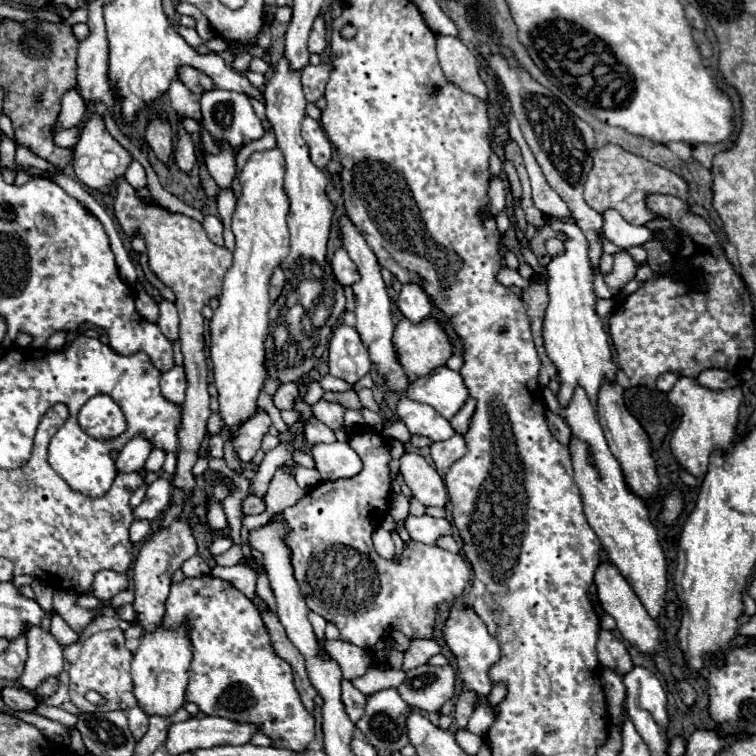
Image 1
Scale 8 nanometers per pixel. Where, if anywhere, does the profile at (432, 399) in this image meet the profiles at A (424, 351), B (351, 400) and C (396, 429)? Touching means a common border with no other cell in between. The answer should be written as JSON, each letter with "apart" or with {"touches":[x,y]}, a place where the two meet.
{"A":{"touches":[428,372]},"B":"apart","C":"apart"}

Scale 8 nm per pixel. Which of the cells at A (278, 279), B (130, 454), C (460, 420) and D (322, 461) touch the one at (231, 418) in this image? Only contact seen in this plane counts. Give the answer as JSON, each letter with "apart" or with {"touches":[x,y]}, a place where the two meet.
{"A":{"touches":[269,281]},"B":"apart","C":"apart","D":"apart"}

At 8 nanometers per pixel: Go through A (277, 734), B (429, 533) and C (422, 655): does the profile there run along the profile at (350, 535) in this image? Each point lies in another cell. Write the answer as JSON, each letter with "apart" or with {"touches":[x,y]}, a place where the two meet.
{"A":"apart","B":{"touches":[422,542]},"C":{"touches":[422,638]}}

